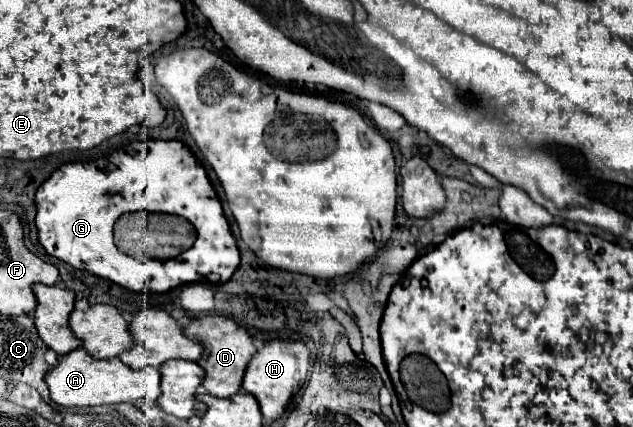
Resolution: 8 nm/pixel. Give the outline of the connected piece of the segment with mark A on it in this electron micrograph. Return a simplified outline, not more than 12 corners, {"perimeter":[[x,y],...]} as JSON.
{"perimeter":[[82,347],[46,375],[52,401],[158,405],[160,371]]}

